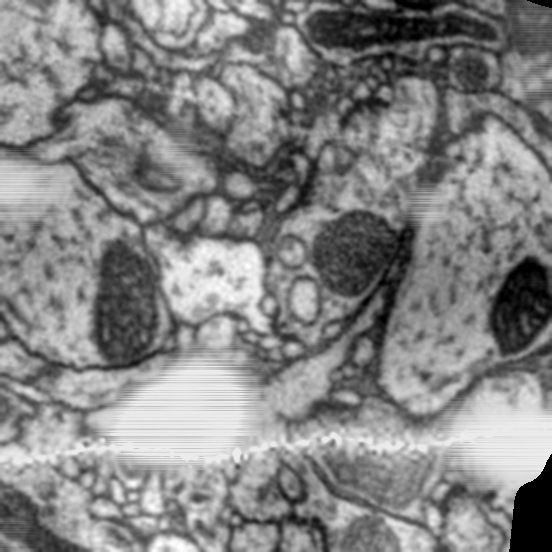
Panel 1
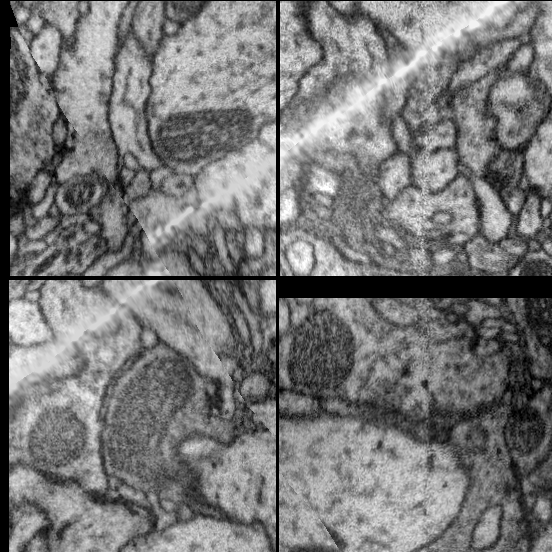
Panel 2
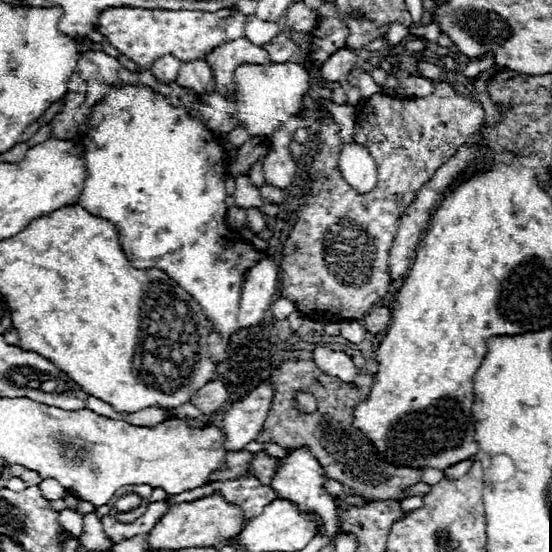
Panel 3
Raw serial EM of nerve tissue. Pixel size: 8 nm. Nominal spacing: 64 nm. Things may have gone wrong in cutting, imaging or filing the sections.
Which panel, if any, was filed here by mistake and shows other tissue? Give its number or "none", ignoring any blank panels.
none

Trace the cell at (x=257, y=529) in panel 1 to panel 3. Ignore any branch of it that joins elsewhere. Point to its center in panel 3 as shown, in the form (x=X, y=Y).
(x=282, y=527)

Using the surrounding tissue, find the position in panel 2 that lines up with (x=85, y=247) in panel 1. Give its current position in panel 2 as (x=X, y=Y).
(x=252, y=85)

